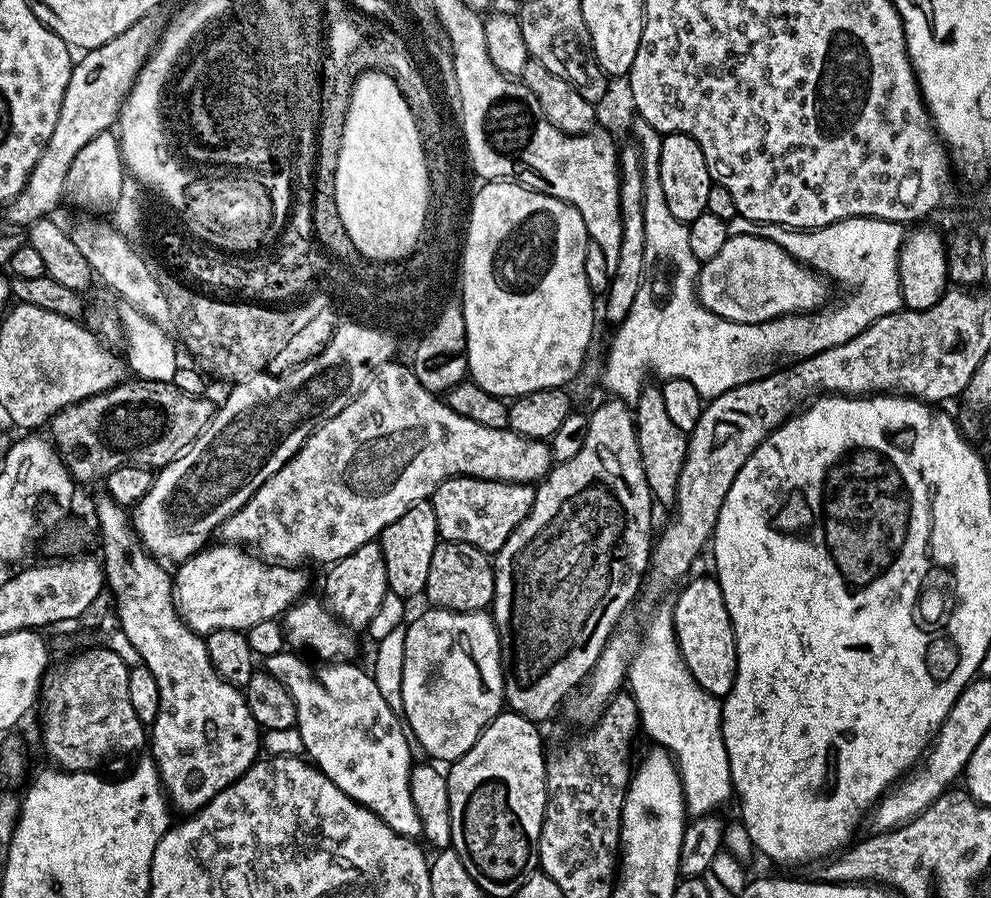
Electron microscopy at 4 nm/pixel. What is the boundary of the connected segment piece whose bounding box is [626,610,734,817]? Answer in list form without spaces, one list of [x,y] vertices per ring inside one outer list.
[[[671,611],[656,612],[645,628],[643,625],[640,649],[628,668],[626,684],[640,711],[643,735],[648,735],[653,745],[665,748],[676,762],[689,813],[693,817],[715,813],[716,807],[726,803],[728,795],[731,797],[734,792],[726,742],[720,729],[722,704],[698,686],[680,658]]]

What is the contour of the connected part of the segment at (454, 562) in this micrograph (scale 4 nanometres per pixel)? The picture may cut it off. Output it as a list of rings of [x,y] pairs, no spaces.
[[[440,540],[430,557],[430,575],[426,578],[423,595],[433,608],[445,608],[451,612],[482,612],[491,609],[496,585],[494,560],[489,553],[478,550],[466,542]]]

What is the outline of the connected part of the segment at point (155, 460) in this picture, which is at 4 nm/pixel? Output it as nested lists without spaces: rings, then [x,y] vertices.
[[[139,378],[125,379],[124,383],[114,386],[110,390],[106,390],[102,394],[94,394],[90,398],[86,398],[82,402],[77,404],[71,404],[63,408],[57,416],[52,417],[50,421],[50,439],[52,444],[56,448],[57,454],[60,456],[61,462],[68,467],[68,472],[72,475],[73,481],[77,485],[80,484],[92,484],[95,480],[103,481],[114,470],[118,470],[122,466],[127,464],[137,464],[139,468],[150,468],[153,470],[159,470],[165,468],[165,466],[172,460],[176,460],[182,453],[187,450],[190,444],[198,438],[200,431],[208,425],[212,420],[212,414],[214,411],[214,404],[211,404],[207,400],[207,395],[195,396],[194,394],[188,394],[187,392],[180,390],[178,386],[172,384],[172,382],[154,382],[153,380],[141,380]]]

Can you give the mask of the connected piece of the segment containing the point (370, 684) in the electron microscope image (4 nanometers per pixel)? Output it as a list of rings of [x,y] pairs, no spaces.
[[[285,650],[267,657],[266,668],[272,675],[284,681],[290,689],[290,698],[294,698],[296,711],[303,719],[299,721],[300,744],[304,747],[303,755],[320,769],[338,790],[354,798],[376,816],[382,818],[390,830],[400,836],[416,838],[421,835],[418,810],[414,810],[414,798],[410,794],[411,770],[414,755],[404,736],[403,721],[396,716],[381,695],[373,675],[354,662],[324,662],[320,668],[304,668],[305,661],[299,655]]]

